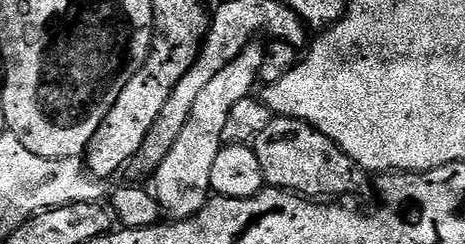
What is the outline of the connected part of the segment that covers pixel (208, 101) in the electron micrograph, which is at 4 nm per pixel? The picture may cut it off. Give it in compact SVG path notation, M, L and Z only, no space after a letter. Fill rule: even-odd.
M252 43L229 63L229 67L217 71L217 76L210 83L201 87L201 95L193 103L193 111L189 111L189 119L185 119L185 127L181 127L181 135L173 143L169 153L153 174L153 192L159 201L164 218L171 221L183 221L186 217L197 215L201 207L205 207L211 192L211 176L213 163L217 160L217 151L223 149L225 123L229 120L229 111L241 99L252 96L254 85L259 81L261 59L265 59L266 48L259 43Z

